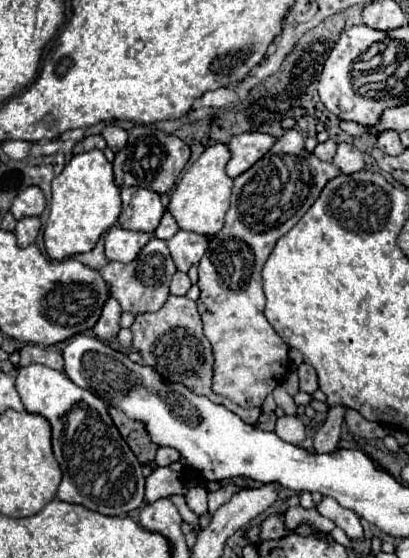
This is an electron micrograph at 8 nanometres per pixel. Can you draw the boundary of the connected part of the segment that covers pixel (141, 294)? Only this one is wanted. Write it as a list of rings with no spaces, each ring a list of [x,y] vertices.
[[[153,236],[133,262],[129,262],[129,264],[109,262],[99,272],[101,272],[103,280],[107,282],[111,296],[119,300],[121,310],[137,316],[143,312],[157,312],[165,304],[165,300],[169,296],[169,282],[177,270],[175,270],[171,256],[169,256],[167,244]]]

